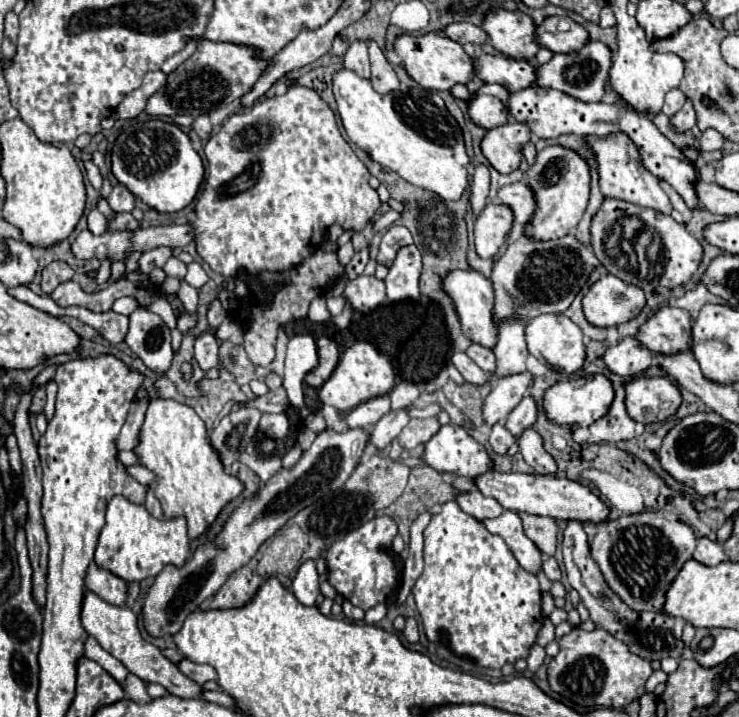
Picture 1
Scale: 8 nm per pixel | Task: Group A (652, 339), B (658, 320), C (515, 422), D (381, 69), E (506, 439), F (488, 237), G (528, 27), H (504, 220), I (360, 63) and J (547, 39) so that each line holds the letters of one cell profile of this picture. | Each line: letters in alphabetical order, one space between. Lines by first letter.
A B
C
D
E
F H
G
I
J

